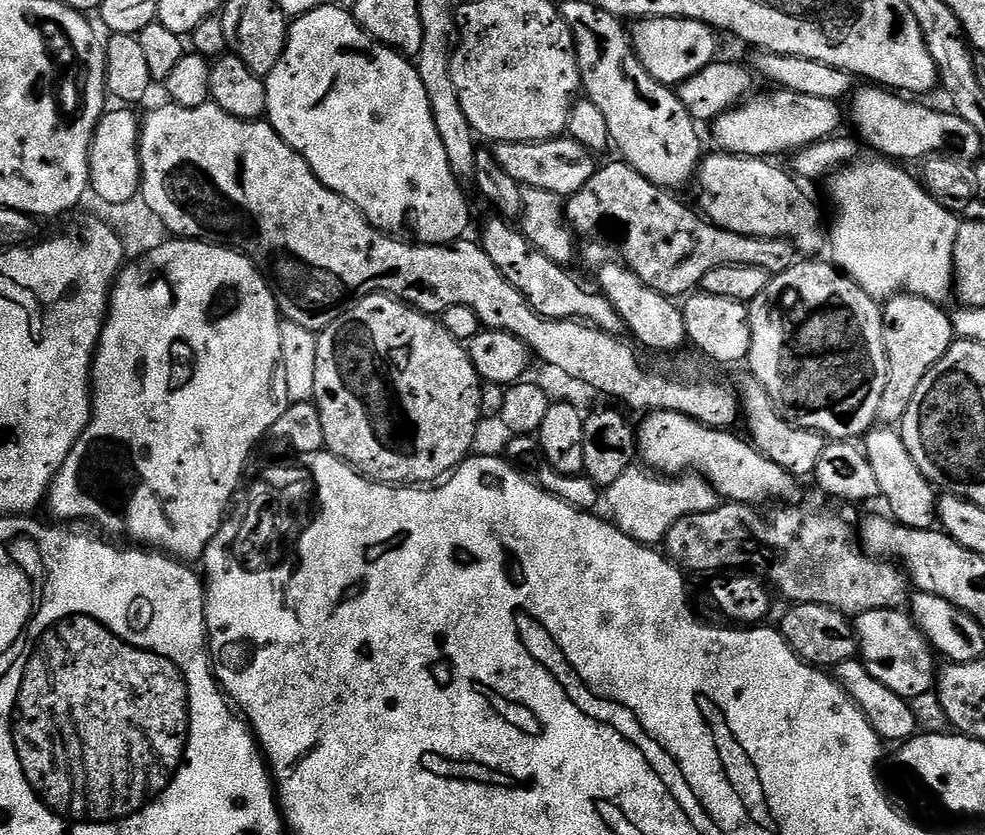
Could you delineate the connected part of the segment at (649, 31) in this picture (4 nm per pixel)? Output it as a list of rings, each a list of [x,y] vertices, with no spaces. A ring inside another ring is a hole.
[[[649,16],[647,20],[635,21],[631,27],[630,39],[636,57],[660,84],[678,86],[686,82],[686,78],[698,74],[698,70],[702,70],[717,59],[718,36],[708,24],[669,16]]]

